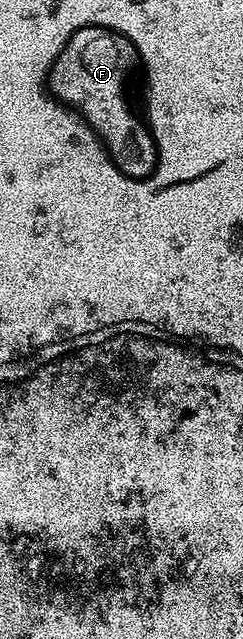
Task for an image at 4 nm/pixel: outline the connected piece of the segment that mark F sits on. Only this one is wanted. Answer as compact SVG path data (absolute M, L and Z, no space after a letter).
M85 22L85 26L69 30L69 38L61 42L61 50L53 54L49 67L49 93L85 119L104 142L115 168L128 178L148 178L157 169L157 145L148 125L140 117L137 119L129 107L129 77L133 70L146 70L149 62L145 62L133 34L125 34L125 30L109 26L109 22Z

